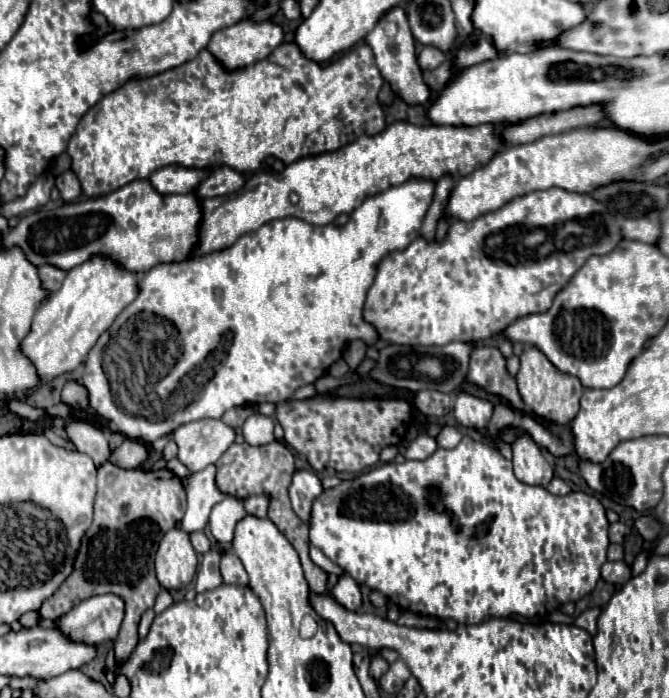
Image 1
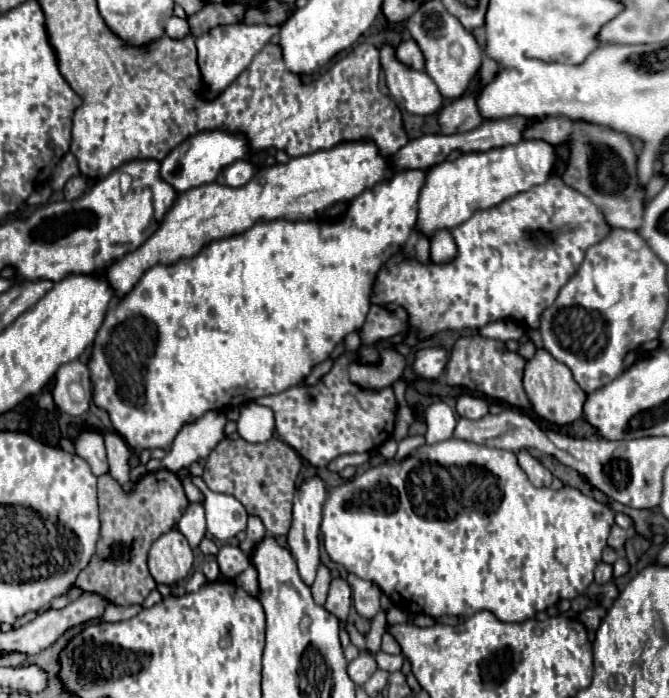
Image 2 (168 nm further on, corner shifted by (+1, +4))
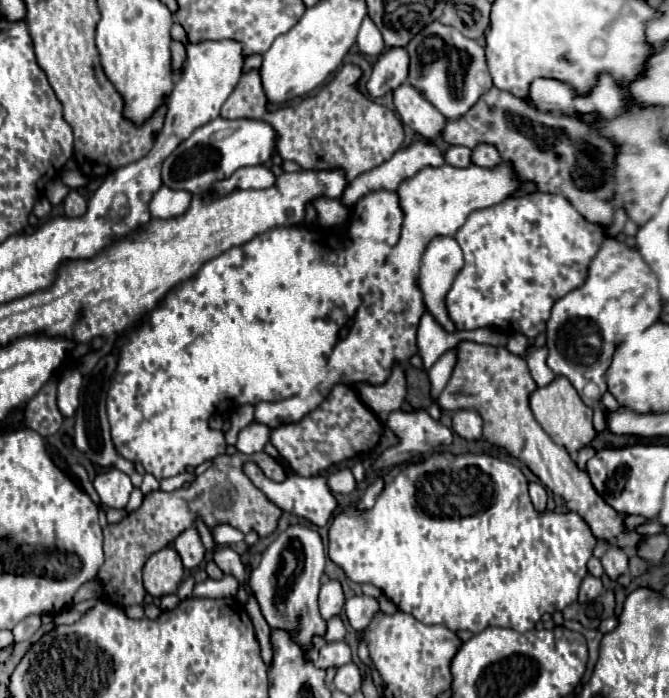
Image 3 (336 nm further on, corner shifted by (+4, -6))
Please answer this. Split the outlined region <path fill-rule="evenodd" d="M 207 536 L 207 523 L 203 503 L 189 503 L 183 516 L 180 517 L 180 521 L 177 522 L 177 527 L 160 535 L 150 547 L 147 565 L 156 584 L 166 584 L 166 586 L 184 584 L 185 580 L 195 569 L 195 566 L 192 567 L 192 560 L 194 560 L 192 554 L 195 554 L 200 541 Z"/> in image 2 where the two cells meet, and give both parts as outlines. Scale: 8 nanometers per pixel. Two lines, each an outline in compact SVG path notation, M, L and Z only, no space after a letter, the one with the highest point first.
M202 502L189 503L180 521L177 522L177 530L188 540L188 544L194 551L198 550L200 541L208 536L205 510Z
M177 527L160 535L152 543L147 558L148 569L156 584L184 584L195 569L192 554L195 554L194 549Z

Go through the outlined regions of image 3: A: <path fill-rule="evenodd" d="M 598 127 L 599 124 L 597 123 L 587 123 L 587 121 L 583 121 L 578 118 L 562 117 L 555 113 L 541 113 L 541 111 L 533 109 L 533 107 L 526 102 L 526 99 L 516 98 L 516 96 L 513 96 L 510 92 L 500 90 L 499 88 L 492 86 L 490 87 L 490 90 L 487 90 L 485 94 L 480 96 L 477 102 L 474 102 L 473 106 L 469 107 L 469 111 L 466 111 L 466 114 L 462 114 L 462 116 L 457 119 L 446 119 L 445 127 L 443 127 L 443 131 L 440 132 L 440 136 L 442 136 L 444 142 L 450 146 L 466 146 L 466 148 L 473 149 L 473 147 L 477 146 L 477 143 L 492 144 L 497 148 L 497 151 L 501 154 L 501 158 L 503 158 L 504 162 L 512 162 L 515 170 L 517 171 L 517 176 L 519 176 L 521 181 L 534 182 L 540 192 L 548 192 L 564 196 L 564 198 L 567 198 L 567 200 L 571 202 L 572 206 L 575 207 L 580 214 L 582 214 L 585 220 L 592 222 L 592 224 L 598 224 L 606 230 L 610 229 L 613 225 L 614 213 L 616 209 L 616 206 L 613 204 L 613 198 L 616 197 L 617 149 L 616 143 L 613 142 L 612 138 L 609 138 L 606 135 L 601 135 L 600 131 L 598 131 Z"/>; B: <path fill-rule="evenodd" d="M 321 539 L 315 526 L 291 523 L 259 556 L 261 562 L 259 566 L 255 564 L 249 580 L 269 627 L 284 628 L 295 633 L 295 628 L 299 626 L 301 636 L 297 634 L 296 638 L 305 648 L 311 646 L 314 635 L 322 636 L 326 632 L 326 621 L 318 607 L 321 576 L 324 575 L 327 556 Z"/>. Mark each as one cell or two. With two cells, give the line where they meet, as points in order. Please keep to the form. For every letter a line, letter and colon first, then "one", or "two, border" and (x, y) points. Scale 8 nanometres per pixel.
A: one
B: one

